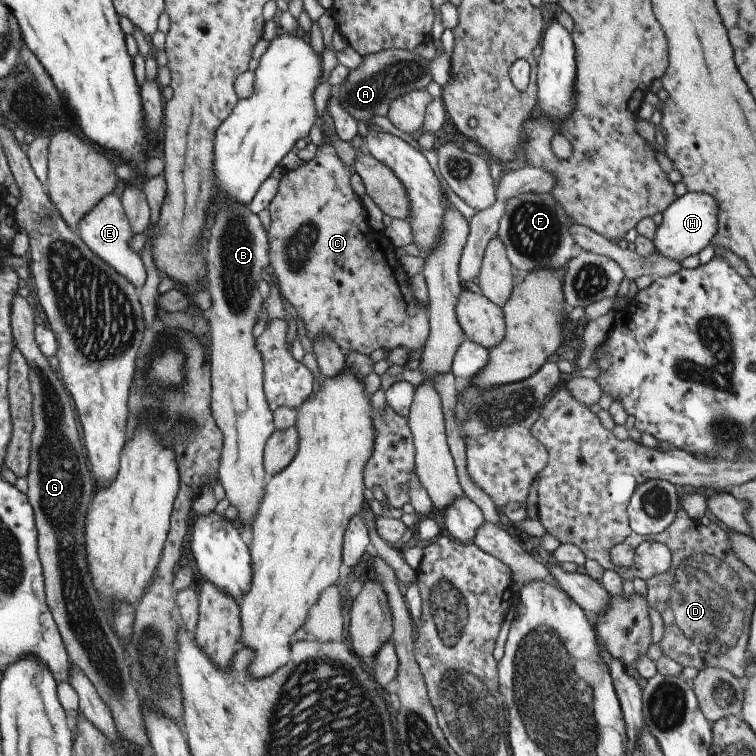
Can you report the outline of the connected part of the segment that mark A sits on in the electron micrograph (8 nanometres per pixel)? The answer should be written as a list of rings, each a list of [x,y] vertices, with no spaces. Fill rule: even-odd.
[[[388,49],[370,56],[363,56],[362,64],[356,70],[350,69],[348,78],[340,85],[334,85],[331,94],[340,106],[357,122],[372,125],[374,116],[387,116],[390,104],[407,92],[426,89],[432,81],[431,61],[420,56],[416,50]]]

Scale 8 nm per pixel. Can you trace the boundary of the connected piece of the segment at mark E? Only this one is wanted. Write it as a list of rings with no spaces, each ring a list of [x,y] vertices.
[[[110,193],[104,196],[92,212],[88,212],[76,228],[84,244],[90,247],[90,250],[100,256],[106,264],[109,264],[116,272],[119,272],[126,280],[130,280],[134,286],[142,286],[146,282],[146,268],[140,260],[140,256],[130,248],[130,238],[133,236],[130,222],[126,218],[124,205],[118,196]]]

